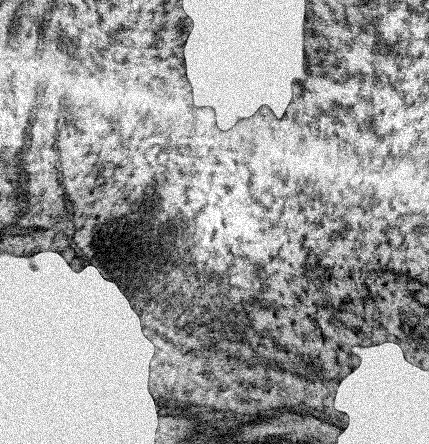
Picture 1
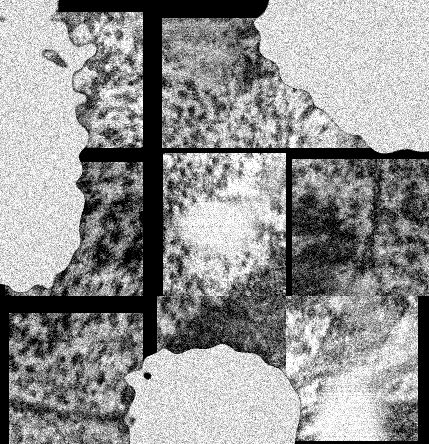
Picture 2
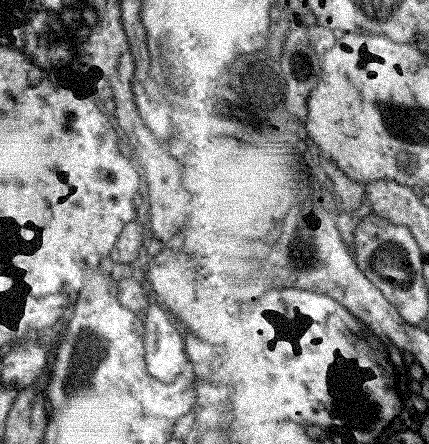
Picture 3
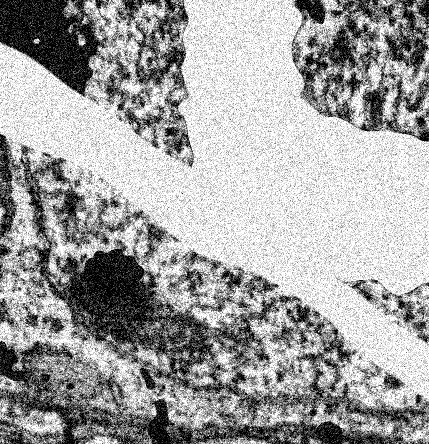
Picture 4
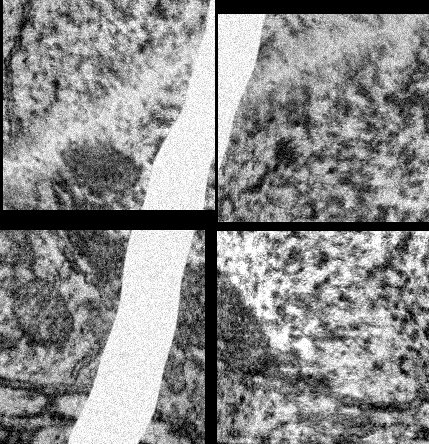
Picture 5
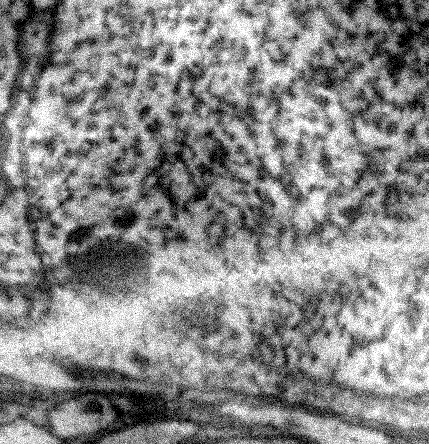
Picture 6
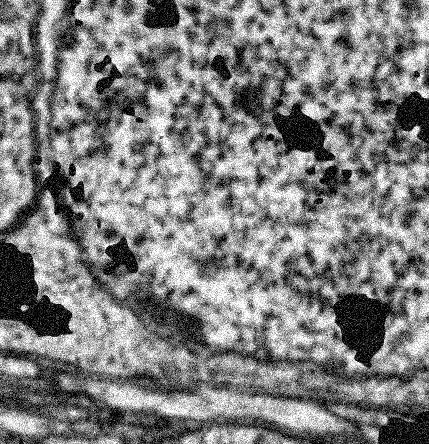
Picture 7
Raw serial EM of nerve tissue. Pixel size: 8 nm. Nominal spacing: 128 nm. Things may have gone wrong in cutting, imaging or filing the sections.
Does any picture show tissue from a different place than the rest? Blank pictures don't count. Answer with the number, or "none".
3

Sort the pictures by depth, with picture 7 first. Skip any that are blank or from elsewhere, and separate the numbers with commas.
7, 6, 4, 1, 2, 5

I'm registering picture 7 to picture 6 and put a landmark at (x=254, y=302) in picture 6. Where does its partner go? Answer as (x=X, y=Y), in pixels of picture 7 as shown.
(x=239, y=308)

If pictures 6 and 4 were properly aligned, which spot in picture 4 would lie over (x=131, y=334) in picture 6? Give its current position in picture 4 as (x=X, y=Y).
(x=117, y=377)

